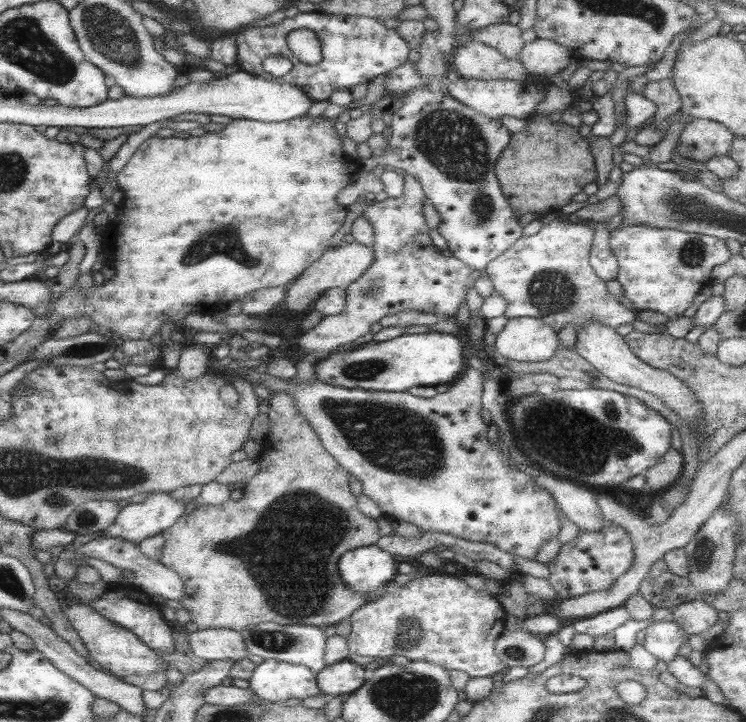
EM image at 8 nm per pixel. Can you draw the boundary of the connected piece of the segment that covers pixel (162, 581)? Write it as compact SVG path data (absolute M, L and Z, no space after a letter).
M100 536L91 540L85 538L85 542L72 551L77 552L77 554L83 554L83 556L89 558L97 558L97 560L101 560L101 562L107 562L107 564L119 568L119 570L131 572L129 577L135 580L134 583L136 586L149 595L158 594L164 599L176 601L184 597L184 584L177 574L170 568L165 568L161 563L145 557L135 543L126 541L125 539Z

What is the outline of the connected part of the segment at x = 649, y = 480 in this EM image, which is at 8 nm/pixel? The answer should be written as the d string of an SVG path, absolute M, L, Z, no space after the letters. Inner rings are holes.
M667 450L665 454L655 462L653 467L644 470L644 490L655 492L655 490L664 490L665 492L674 484L676 478L681 472L680 452Z

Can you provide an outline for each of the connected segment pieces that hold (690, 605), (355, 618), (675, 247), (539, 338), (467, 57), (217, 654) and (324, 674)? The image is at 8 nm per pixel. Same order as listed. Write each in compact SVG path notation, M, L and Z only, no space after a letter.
M701 600L682 602L672 609L673 612L668 618L681 627L686 635L697 634L703 636L718 619L715 608Z
M435 571L411 579L401 586L389 581L382 589L381 596L367 601L348 616L350 631L344 639L349 654L374 659L403 656L407 661L427 662L445 671L458 670L469 678L491 677L494 673L507 671L506 665L497 658L494 651L496 638L505 630L507 614L494 595L470 588L457 576Z
M620 223L609 233L608 245L617 263L614 279L623 288L623 296L631 302L633 311L653 310L667 316L668 320L682 316L682 312L691 306L693 296L703 285L710 283L711 268L730 259L729 249L721 239L667 227L629 226Z
M521 317L506 320L503 328L495 335L494 352L503 359L515 362L539 362L549 360L559 347L557 332L538 318Z
M468 42L456 48L448 67L463 79L515 80L528 76L519 59L503 58L499 52L481 42Z
M207 628L189 632L187 642L197 658L209 661L237 661L248 656L247 645L236 630Z
M344 660L327 665L315 674L316 685L325 696L346 696L357 690L367 677L366 671L359 664Z

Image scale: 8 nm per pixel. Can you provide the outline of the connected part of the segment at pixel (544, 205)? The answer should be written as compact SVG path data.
M534 114L525 120L525 131L510 133L507 146L504 147L494 164L494 173L501 193L509 203L515 218L523 214L533 214L536 218L560 210L560 206L569 203L571 196L581 192L589 182L595 182L596 170L587 137L582 137L579 130L561 120L552 122L547 115Z

